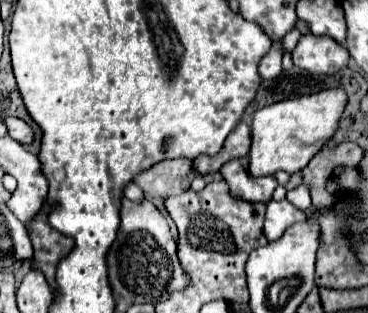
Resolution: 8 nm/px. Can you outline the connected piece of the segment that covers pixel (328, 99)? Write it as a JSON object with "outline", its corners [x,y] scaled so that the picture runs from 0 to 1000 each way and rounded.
{"outline":[[[883,284],[856,304],[774,316],[715,342],[688,361],[682,380],[682,482],[677,553],[688,565],[747,559],[753,546],[807,553],[845,502],[905,438],[916,387],[938,348],[943,304],[932,284]]]}

